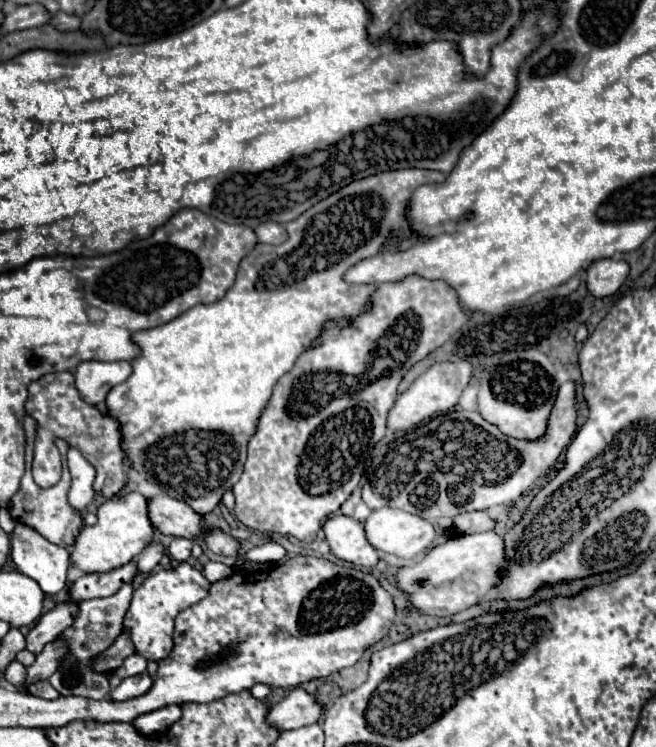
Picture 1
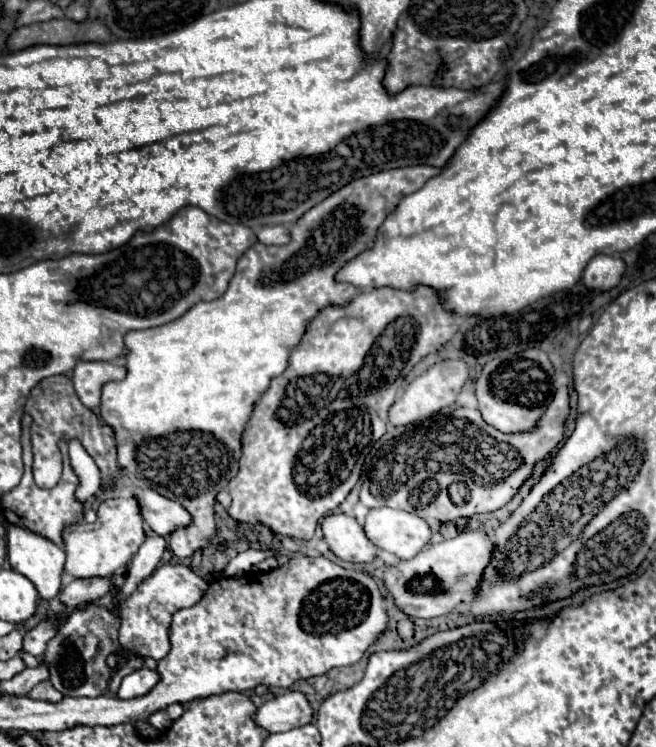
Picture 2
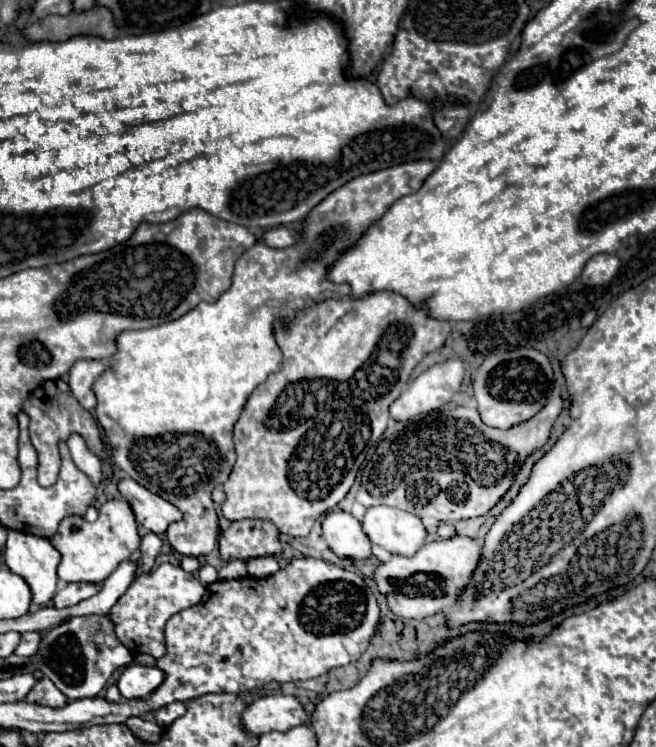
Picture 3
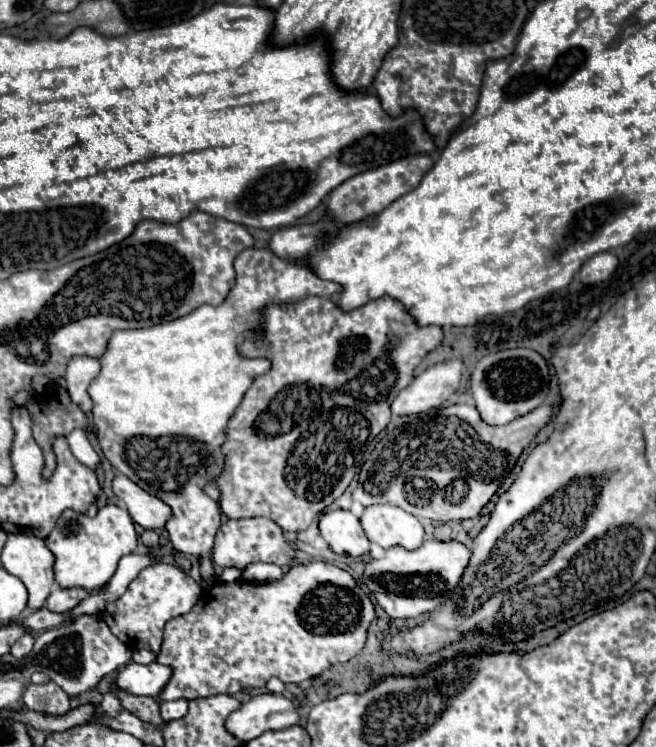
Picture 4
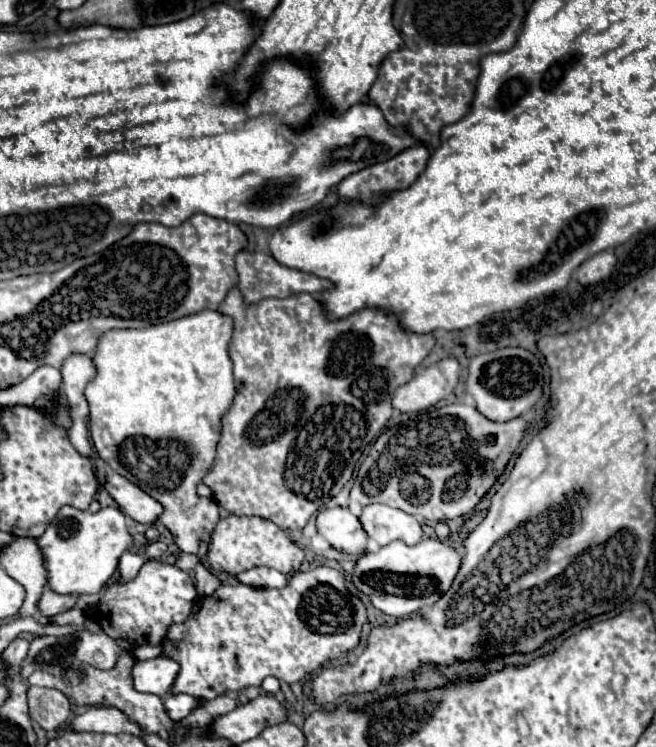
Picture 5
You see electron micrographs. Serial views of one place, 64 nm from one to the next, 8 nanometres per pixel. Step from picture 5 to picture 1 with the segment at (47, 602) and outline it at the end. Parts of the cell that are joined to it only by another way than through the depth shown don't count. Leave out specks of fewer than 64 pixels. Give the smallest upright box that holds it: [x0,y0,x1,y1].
[68,562,136,604]

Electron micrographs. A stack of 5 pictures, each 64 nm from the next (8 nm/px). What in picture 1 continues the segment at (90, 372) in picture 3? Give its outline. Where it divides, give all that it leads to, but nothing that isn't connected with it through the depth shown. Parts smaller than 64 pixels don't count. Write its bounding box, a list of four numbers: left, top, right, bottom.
[74,362,132,404]

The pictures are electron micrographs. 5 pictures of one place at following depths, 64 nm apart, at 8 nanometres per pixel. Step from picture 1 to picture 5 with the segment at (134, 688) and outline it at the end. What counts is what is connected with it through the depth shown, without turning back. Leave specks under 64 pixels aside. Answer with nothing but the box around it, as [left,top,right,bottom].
[132,656,180,698]

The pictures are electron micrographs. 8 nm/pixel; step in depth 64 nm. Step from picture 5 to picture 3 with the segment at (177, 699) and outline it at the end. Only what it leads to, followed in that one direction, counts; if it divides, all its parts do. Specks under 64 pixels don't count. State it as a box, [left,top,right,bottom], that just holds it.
[154,702,186,728]

